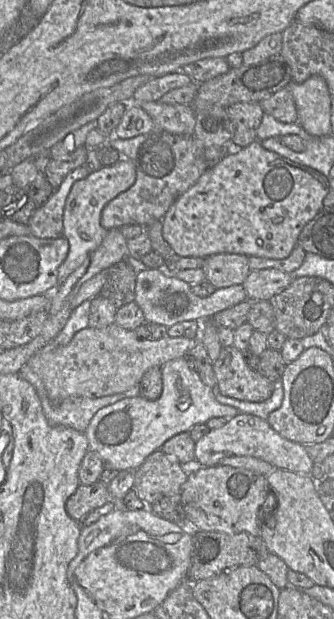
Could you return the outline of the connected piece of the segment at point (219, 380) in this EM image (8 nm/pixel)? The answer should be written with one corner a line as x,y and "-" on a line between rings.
233,345
221,348
212,367
216,376
216,390
225,396
242,401
263,402
273,393
273,382
259,371
252,370
242,352

